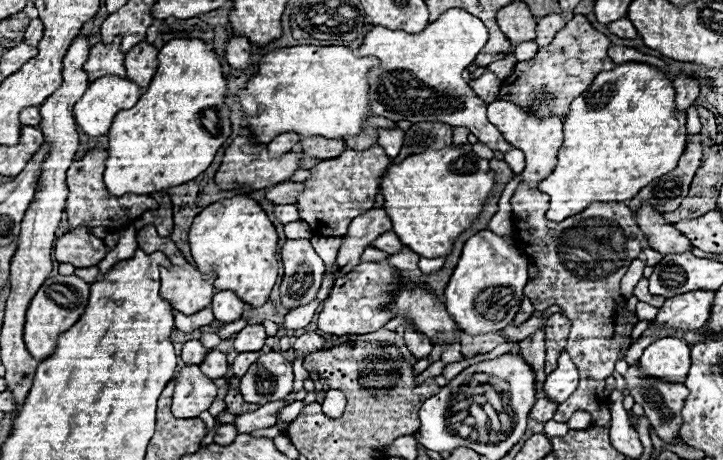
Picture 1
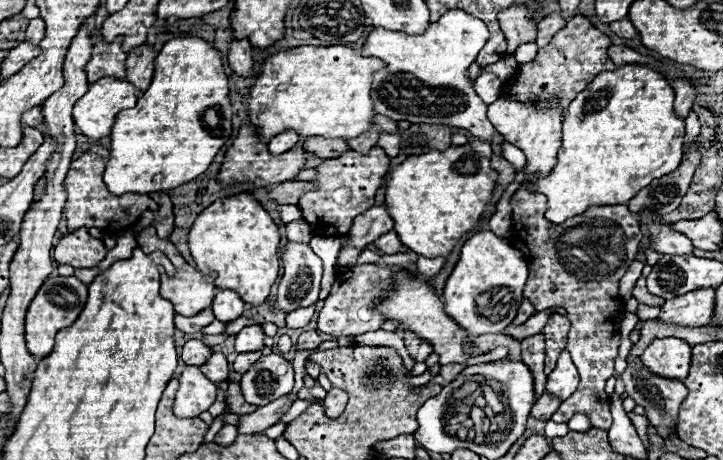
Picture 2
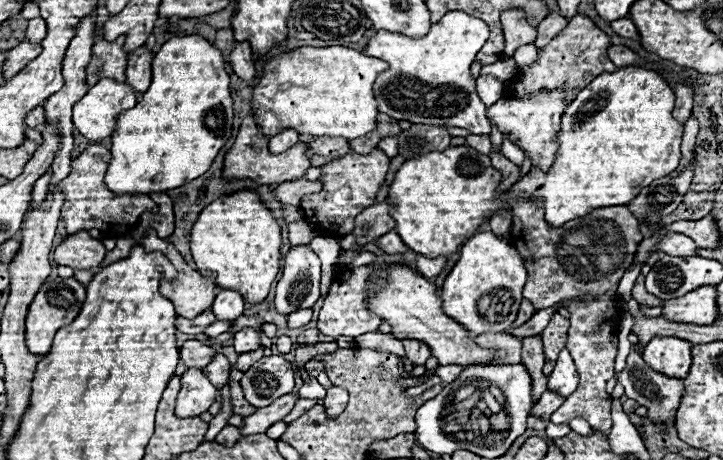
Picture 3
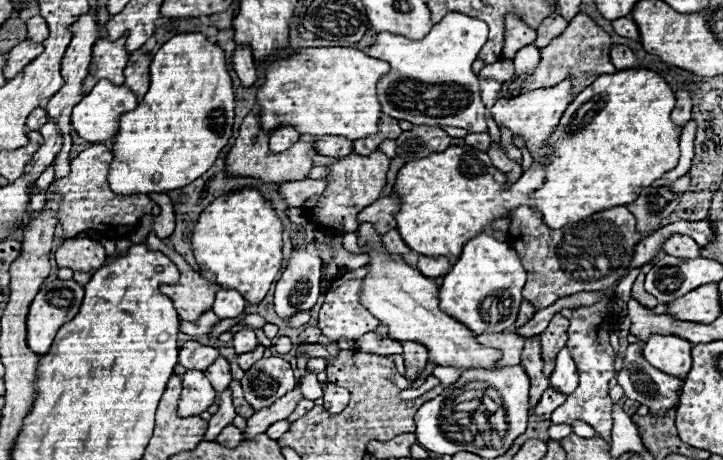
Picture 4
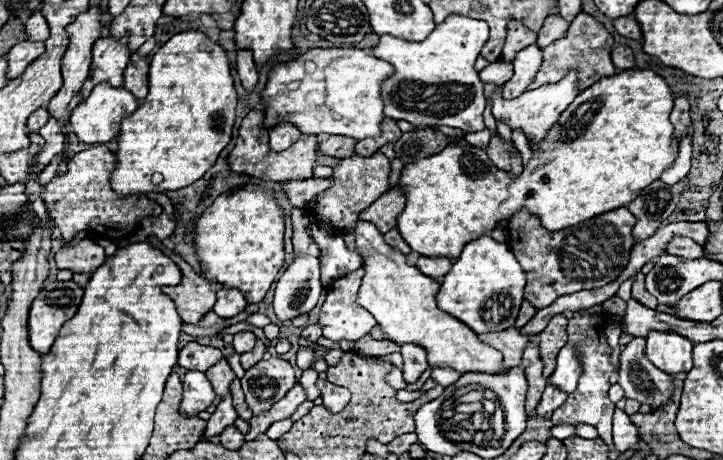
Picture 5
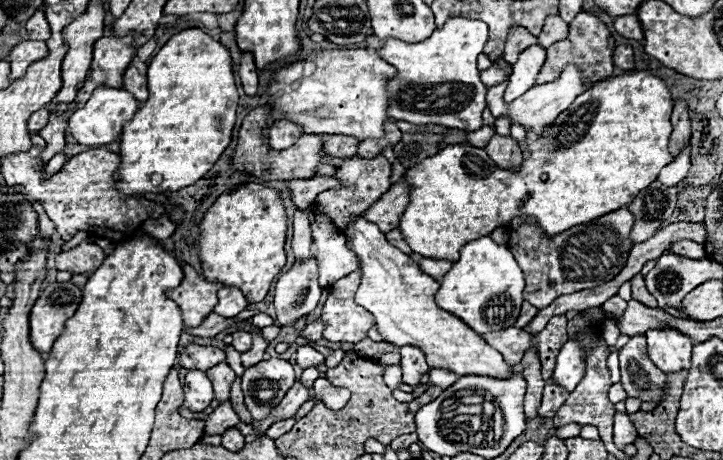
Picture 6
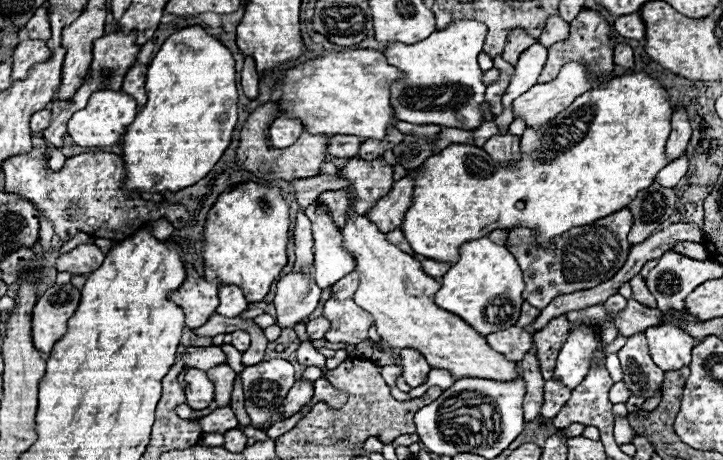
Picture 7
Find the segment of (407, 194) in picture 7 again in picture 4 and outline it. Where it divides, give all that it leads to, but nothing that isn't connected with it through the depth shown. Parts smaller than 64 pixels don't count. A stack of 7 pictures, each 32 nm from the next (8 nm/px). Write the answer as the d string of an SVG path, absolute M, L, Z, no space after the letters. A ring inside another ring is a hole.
M388 194L376 200L372 206L358 214L358 222L370 222L378 230L378 234L386 234L396 228L396 212L400 210L398 194Z

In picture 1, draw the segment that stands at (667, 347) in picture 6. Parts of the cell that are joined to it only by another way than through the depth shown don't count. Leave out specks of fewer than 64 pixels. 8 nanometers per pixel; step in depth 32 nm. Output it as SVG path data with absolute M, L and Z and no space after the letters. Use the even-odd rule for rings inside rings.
M658 338L644 350L640 366L648 376L684 382L690 368L690 346L678 338Z

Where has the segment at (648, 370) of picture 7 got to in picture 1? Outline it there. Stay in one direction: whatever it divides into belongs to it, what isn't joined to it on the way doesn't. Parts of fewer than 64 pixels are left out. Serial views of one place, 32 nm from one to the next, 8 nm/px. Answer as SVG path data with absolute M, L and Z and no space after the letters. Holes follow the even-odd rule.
M640 362L628 366L628 372L624 374L624 380L626 380L626 390L628 394L644 406L646 410L646 418L650 420L650 426L658 432L658 436L664 440L664 442L674 442L674 440L680 440L678 436L678 430L680 430L680 408L682 408L682 402L688 398L688 390L684 384L680 382L664 382L664 380L658 380L658 378L652 378L652 376L646 376L640 368Z

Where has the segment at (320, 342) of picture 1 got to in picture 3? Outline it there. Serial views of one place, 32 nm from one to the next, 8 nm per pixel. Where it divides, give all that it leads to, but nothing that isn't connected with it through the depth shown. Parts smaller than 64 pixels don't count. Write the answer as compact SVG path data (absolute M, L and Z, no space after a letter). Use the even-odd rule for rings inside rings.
M310 328L310 330L304 330L300 336L298 336L298 346L310 346L310 344L318 344L318 328Z

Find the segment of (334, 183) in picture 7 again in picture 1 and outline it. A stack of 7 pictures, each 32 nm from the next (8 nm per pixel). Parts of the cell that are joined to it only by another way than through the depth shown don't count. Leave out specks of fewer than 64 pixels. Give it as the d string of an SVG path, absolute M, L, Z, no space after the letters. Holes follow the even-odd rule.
M282 182L270 188L266 198L274 204L294 204L300 192L304 192L304 182Z

